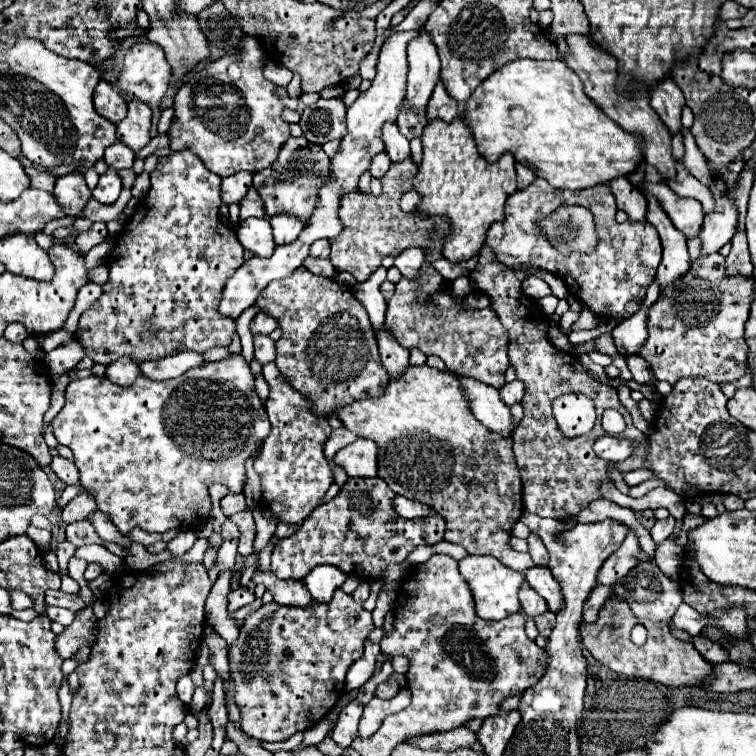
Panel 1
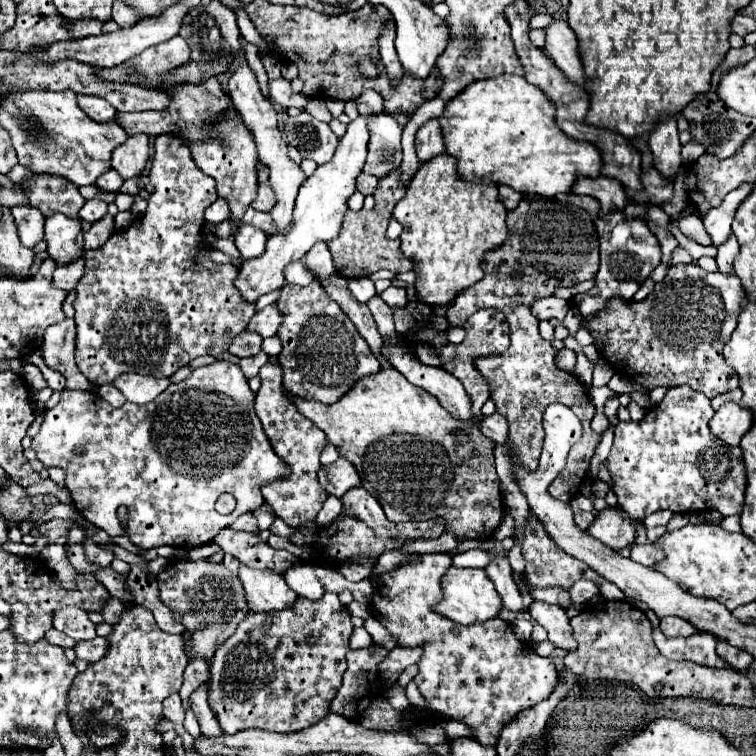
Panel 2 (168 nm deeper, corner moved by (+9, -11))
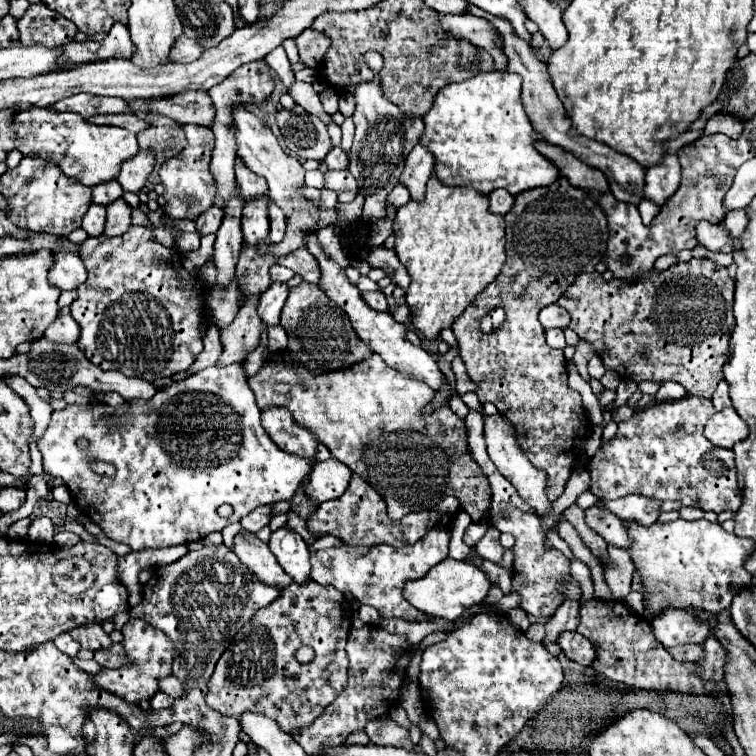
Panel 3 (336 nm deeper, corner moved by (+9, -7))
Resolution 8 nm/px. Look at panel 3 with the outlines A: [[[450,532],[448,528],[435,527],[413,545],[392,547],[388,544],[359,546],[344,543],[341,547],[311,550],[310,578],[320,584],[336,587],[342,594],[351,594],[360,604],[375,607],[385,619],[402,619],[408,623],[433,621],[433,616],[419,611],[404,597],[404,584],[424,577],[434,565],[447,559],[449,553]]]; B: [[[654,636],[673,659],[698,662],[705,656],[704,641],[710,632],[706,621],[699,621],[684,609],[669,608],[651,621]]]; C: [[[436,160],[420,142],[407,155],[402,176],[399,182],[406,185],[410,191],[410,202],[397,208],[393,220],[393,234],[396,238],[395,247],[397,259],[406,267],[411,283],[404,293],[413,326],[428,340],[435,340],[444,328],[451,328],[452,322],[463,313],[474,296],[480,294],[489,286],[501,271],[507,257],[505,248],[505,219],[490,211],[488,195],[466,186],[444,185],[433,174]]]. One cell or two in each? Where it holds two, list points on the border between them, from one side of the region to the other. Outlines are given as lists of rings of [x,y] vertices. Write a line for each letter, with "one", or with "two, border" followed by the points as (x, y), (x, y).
A: one
B: two, border (702, 644), (689, 642), (667, 648)
C: two, border (433, 174), (426, 183), (422, 199), (416, 200), (411, 198)

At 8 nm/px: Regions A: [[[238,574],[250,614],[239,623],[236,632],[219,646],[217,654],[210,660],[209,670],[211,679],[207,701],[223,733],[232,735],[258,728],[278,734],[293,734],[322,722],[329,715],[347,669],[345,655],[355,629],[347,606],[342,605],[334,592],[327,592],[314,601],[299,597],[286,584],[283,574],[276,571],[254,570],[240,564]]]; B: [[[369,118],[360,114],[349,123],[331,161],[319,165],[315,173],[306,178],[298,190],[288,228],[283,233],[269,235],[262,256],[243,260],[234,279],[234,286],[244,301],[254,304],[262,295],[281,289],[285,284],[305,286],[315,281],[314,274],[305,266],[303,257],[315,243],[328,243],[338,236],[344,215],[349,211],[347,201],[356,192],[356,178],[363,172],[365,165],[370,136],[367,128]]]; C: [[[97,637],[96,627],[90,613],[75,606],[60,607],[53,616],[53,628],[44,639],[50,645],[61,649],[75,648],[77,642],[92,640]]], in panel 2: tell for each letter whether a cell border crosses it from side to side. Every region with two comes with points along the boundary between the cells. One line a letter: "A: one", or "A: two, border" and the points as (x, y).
A: two, border (298, 597), (287, 606), (278, 610), (250, 612)
B: two, border (302, 260), (294, 260), (283, 269), (282, 277), (285, 283)
C: two, border (53, 628), (57, 628), (67, 634), (76, 642)

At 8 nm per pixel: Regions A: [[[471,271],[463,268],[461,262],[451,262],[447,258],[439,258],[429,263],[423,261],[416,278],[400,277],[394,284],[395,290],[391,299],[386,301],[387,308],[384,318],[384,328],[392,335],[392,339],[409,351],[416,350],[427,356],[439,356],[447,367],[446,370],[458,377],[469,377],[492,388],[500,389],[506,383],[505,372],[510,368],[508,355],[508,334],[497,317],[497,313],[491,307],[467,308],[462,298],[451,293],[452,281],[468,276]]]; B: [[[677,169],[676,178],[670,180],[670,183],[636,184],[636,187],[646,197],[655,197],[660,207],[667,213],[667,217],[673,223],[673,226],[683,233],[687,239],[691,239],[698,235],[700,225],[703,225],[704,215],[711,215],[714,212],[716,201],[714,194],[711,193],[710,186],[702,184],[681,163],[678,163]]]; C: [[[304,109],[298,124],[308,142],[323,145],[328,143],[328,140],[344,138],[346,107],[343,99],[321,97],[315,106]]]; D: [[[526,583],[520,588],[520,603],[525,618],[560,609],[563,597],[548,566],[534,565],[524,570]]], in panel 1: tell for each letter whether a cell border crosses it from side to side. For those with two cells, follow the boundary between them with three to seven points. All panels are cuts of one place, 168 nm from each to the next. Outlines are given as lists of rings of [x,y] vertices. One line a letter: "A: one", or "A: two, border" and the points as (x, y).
A: two, border (433, 264), (437, 271), (451, 281)
B: two, border (668, 183), (679, 195), (694, 198), (701, 205), (704, 214)
C: one
D: two, border (526, 583), (543, 598), (549, 610)

